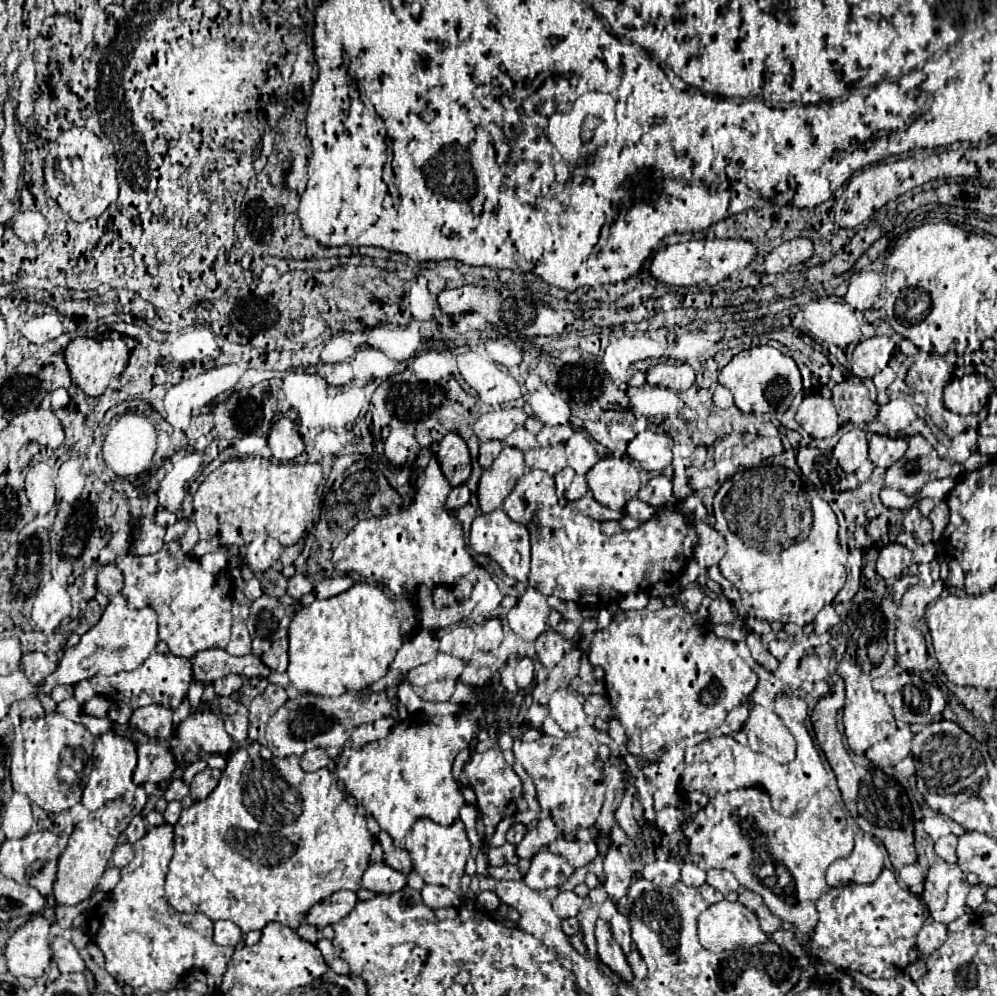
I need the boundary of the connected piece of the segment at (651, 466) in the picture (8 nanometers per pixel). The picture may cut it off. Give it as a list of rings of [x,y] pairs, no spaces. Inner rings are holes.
[[[639,432],[631,442],[627,442],[627,454],[641,464],[647,472],[661,472],[671,462],[673,440],[665,432]]]

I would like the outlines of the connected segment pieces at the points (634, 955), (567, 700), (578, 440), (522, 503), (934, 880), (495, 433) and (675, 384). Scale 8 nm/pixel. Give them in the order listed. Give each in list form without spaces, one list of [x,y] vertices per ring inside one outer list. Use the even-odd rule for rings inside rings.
[[[633,950],[633,952],[627,956],[627,962],[629,962],[631,970],[633,970],[635,980],[641,980],[641,978],[647,974],[647,970],[645,970],[645,962],[643,962],[643,958],[639,956],[637,950]]]
[[[571,688],[555,690],[549,700],[549,716],[563,732],[573,734],[587,722],[587,716],[583,712],[583,696]]]
[[[577,430],[565,442],[565,454],[567,454],[567,466],[573,468],[577,474],[587,474],[597,462],[595,444],[585,430]]]
[[[525,470],[509,498],[503,502],[503,510],[509,514],[509,518],[525,524],[527,528],[535,528],[535,512],[555,504],[557,494],[553,478],[543,470]]]
[[[935,860],[925,878],[923,902],[929,908],[933,920],[949,924],[965,914],[965,898],[969,894],[969,882],[957,864]]]
[[[499,406],[479,416],[475,422],[475,434],[479,440],[503,440],[517,426],[527,420],[527,414],[515,406]]]
[[[659,362],[653,364],[645,372],[647,384],[665,386],[669,390],[687,390],[695,382],[695,368],[691,364],[675,364],[675,362]]]

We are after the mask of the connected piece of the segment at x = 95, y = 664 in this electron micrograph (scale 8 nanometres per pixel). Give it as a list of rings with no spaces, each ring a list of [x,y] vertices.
[[[115,594],[109,598],[109,604],[101,618],[81,636],[81,640],[75,646],[67,646],[63,650],[57,668],[49,676],[45,676],[45,682],[35,686],[37,694],[33,696],[41,698],[45,694],[51,694],[55,686],[75,686],[95,676],[113,676],[123,670],[135,670],[145,662],[145,658],[149,658],[155,646],[157,646],[155,610],[149,606],[129,610],[125,606],[125,598],[121,594]]]

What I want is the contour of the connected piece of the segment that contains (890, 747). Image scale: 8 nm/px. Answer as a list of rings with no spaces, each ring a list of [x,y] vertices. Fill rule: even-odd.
[[[903,726],[885,740],[871,746],[865,752],[865,758],[879,766],[895,766],[899,760],[909,756],[911,746],[913,746],[913,732],[909,726]]]

